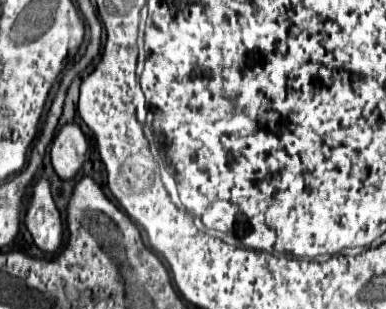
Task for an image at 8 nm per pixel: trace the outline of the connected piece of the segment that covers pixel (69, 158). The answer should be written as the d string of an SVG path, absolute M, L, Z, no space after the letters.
M63 125L51 145L51 163L59 179L75 179L85 163L87 139L77 125Z

